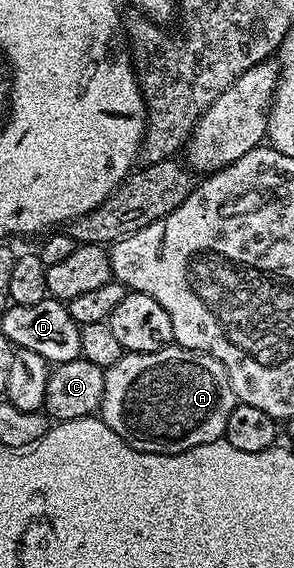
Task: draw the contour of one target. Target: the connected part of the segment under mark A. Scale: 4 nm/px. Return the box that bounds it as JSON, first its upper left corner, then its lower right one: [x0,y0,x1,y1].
[98,344,237,454]

